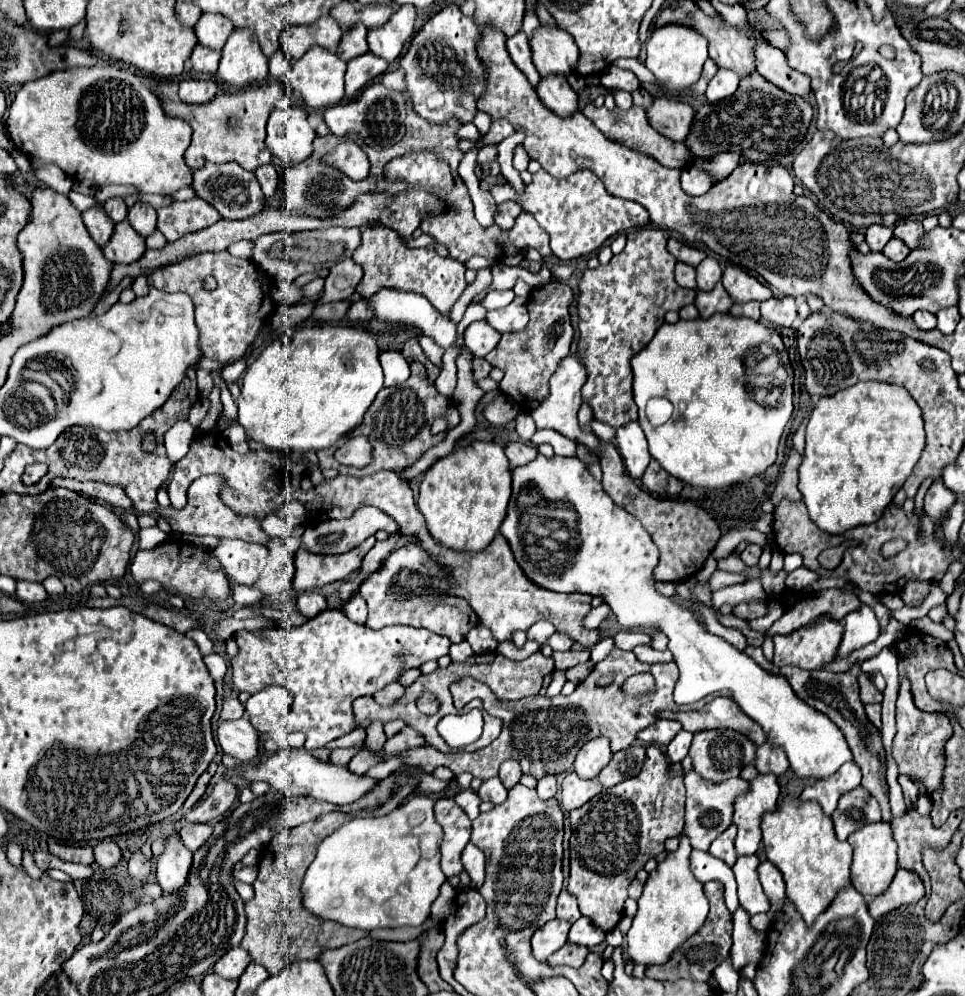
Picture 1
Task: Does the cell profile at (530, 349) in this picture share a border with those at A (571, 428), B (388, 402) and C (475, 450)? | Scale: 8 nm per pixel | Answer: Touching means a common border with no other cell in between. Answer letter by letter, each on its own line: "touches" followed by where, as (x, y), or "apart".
A: touches (548, 383)
B: apart
C: apart

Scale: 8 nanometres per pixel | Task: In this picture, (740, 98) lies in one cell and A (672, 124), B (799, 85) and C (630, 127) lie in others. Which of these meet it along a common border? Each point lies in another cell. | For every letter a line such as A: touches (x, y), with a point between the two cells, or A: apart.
A: touches (691, 126)
B: touches (778, 86)
C: touches (688, 150)

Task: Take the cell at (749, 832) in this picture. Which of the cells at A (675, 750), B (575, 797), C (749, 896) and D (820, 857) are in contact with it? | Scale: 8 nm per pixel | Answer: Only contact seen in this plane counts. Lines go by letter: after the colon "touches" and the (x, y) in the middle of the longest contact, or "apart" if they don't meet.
A: apart
B: apart
C: touches (747, 854)
D: touches (761, 822)

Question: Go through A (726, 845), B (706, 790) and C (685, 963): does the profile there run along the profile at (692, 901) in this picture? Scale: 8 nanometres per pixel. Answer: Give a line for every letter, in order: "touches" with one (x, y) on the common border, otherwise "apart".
A: apart
B: touches (689, 839)
C: touches (689, 936)

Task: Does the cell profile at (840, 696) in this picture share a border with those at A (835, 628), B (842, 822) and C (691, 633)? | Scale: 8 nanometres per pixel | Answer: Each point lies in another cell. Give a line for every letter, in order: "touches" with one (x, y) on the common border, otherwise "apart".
A: touches (795, 666)
B: touches (874, 798)
C: touches (803, 699)

